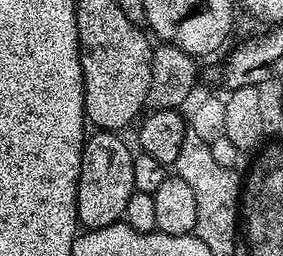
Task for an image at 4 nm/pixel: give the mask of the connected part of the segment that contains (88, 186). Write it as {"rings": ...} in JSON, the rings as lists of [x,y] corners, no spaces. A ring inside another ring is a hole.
{"rings":[[[100,131],[95,134],[97,137],[89,136],[84,142],[84,158],[82,159],[82,167],[80,168],[80,178],[78,179],[78,191],[76,192],[76,219],[77,222],[85,230],[89,229],[101,229],[107,225],[117,224],[123,218],[126,211],[126,203],[130,203],[130,195],[134,191],[134,167],[132,166],[132,158],[134,156],[133,150],[128,150],[128,145],[123,141],[123,136],[117,135],[112,131]]]}

